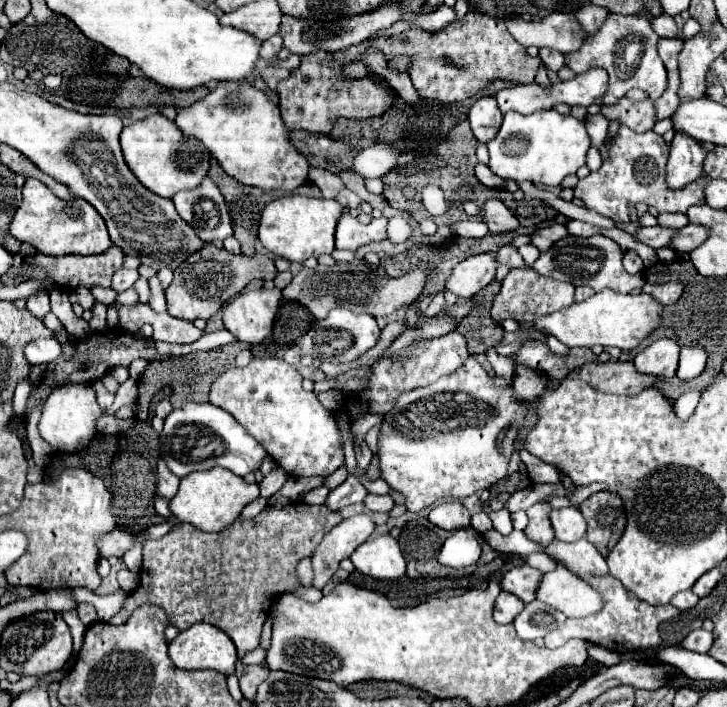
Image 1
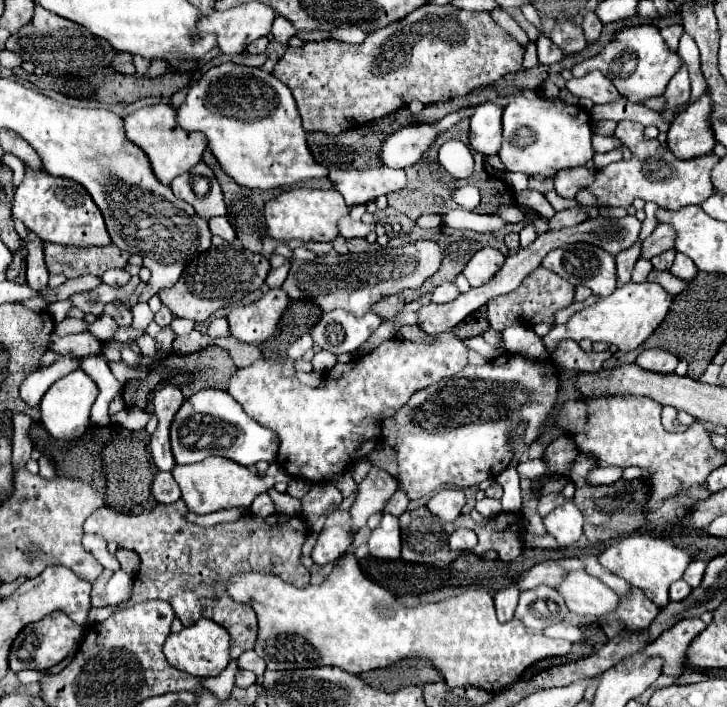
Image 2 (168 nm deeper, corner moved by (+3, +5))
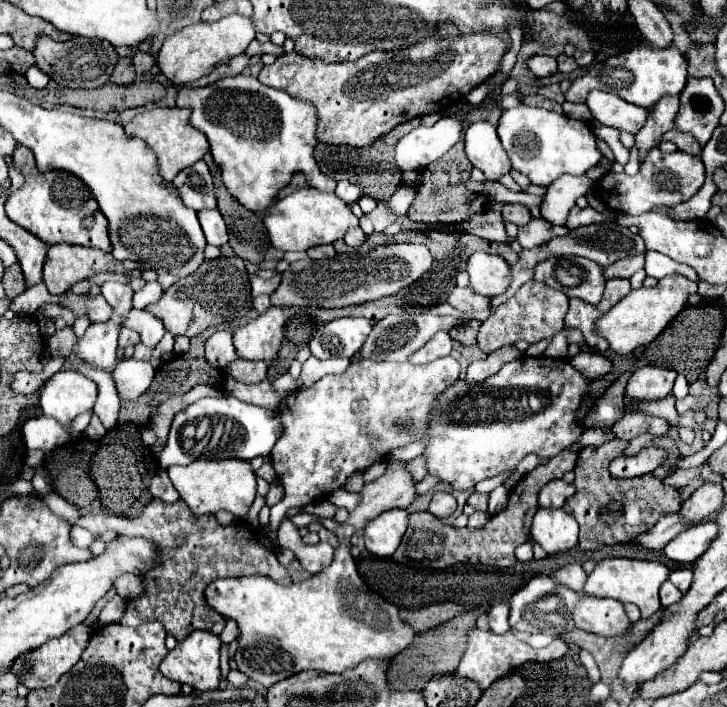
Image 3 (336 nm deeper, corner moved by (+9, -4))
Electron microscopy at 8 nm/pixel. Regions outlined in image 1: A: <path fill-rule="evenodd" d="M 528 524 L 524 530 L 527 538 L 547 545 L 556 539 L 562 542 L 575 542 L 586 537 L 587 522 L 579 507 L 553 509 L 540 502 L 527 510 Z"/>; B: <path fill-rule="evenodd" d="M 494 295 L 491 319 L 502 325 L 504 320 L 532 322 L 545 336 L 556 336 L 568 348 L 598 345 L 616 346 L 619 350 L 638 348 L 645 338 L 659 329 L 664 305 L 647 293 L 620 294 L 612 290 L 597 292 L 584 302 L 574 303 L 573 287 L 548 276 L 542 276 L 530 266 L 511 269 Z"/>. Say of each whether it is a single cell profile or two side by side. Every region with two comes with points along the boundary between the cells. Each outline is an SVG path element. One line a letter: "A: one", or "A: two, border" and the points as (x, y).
A: two, border (553, 509), (550, 512), (549, 521), (555, 538)
B: two, border (574, 303), (541, 316), (533, 322)

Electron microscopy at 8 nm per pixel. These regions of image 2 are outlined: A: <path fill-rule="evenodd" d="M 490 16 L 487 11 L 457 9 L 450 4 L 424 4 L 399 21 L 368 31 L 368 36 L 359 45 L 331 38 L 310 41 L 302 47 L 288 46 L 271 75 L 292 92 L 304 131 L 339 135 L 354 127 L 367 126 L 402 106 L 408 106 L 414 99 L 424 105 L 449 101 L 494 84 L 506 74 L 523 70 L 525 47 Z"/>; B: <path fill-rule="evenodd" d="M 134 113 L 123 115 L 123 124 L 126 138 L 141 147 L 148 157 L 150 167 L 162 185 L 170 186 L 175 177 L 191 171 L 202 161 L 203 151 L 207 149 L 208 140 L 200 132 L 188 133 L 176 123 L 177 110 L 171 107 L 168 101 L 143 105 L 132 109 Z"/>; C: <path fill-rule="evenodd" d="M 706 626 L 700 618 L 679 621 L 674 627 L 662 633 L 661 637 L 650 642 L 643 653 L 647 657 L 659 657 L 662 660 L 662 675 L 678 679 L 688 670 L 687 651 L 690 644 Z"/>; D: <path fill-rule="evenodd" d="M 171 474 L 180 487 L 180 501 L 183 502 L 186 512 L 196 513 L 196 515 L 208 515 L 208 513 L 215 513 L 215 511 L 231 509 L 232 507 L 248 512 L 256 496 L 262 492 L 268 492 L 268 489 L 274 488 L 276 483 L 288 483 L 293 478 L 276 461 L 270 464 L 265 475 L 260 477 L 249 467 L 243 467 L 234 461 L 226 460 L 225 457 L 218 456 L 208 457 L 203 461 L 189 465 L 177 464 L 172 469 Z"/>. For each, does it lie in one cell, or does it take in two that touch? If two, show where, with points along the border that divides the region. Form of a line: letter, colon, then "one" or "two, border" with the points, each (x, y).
A: one
B: one
C: one
D: one

